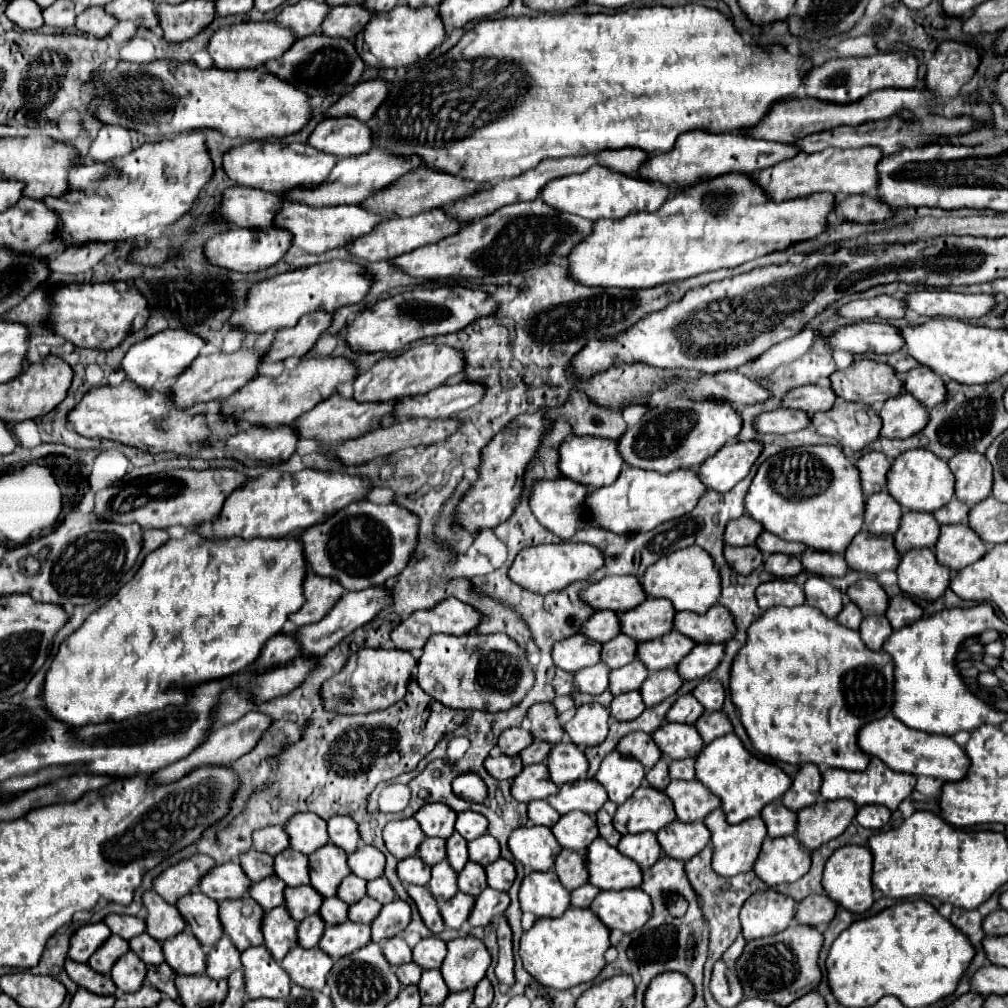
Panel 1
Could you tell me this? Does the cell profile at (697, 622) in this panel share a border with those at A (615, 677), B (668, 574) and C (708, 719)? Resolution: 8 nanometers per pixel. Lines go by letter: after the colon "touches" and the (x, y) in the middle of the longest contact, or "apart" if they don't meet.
A: apart
B: touches (696, 613)
C: apart

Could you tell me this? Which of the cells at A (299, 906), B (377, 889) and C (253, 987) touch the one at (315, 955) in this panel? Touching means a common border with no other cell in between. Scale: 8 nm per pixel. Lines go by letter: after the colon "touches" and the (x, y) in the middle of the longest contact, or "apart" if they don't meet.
A: apart
B: apart
C: touches (286, 972)

